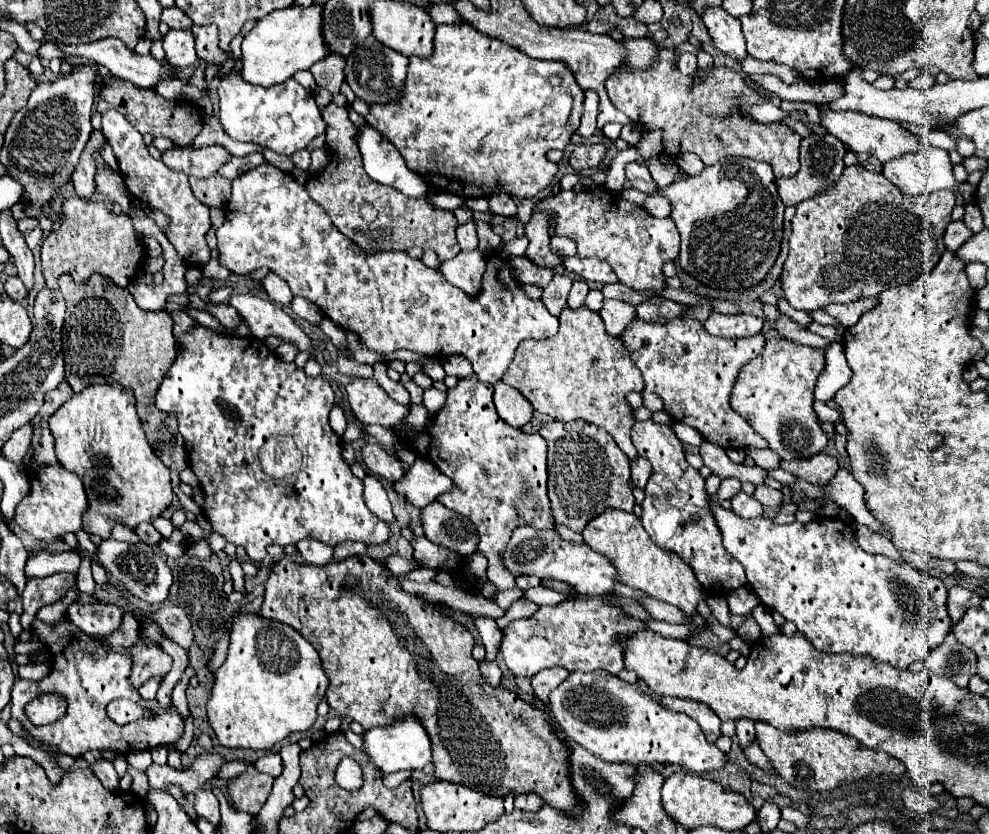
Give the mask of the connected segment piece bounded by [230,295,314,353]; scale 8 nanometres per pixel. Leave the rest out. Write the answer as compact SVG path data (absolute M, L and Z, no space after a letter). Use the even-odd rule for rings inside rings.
M234 295L230 297L230 305L242 315L252 337L266 339L274 335L284 341L294 341L300 351L314 353L308 335L294 323L290 315L282 311L280 305L254 295Z

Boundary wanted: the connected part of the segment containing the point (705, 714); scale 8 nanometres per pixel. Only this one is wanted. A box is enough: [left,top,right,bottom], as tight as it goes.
[662,697,722,743]

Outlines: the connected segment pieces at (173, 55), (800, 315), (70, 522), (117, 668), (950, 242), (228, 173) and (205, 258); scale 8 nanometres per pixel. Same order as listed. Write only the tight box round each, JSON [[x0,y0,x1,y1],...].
[[164,29,198,69],[778,299,814,327],[16,465,88,543],[12,619,184,757],[944,221,972,251],[220,153,262,179],[102,111,210,267]]

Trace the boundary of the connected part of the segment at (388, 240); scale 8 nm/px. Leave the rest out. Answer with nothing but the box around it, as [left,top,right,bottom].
[306,103,458,261]

